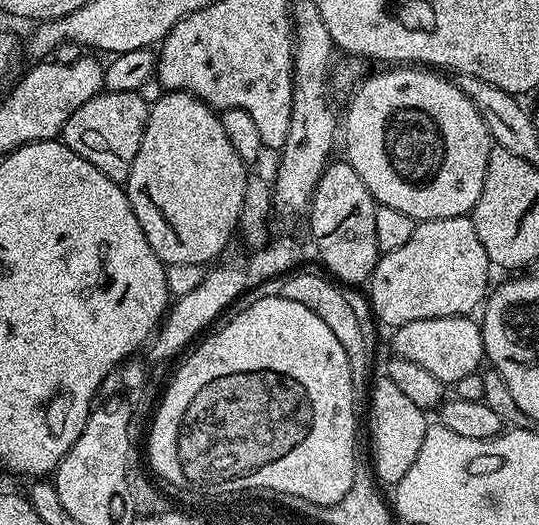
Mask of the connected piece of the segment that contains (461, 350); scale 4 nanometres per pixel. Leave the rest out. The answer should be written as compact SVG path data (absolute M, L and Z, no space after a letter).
M472 316L436 317L435 319L419 319L406 325L396 326L393 337L393 353L404 361L419 363L427 367L431 375L446 383L455 383L463 379L463 375L478 372L486 360L480 324Z

